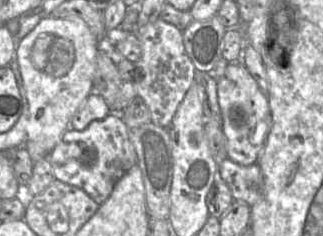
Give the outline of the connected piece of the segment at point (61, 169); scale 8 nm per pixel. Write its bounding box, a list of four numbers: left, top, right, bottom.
[48,115,136,205]

